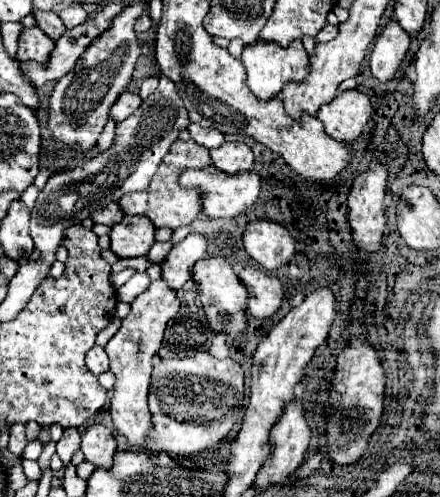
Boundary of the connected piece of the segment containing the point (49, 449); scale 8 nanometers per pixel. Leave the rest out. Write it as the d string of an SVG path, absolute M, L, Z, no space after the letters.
M51 440L43 446L41 456L38 460L38 464L40 465L42 471L49 468L51 457L56 452L55 445L56 443Z

